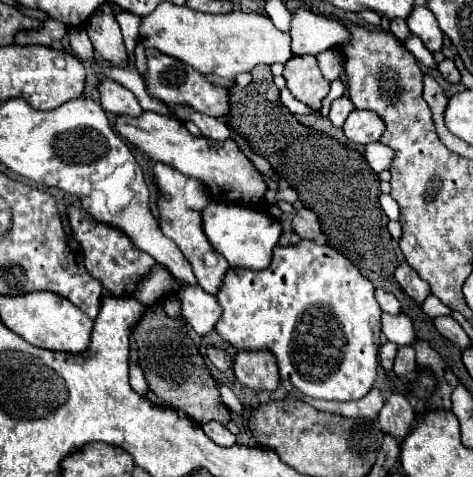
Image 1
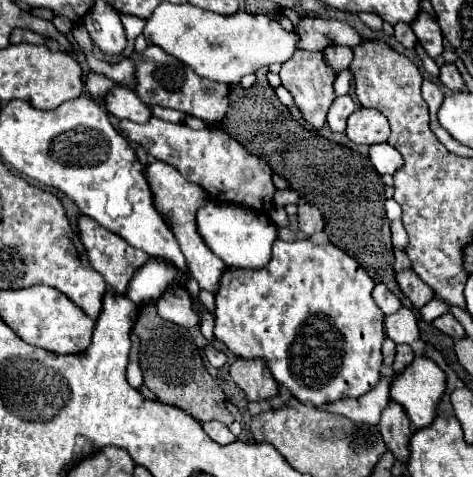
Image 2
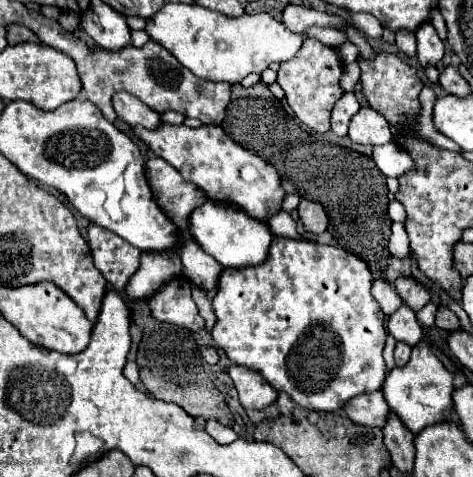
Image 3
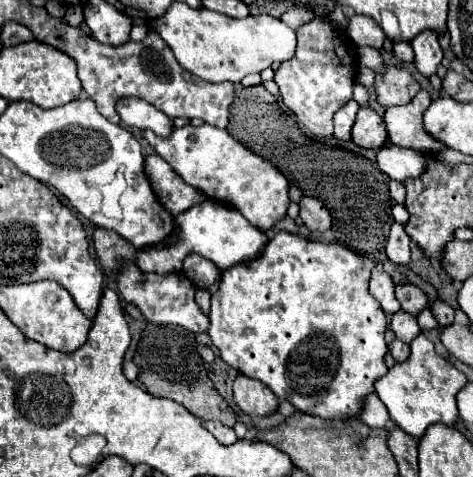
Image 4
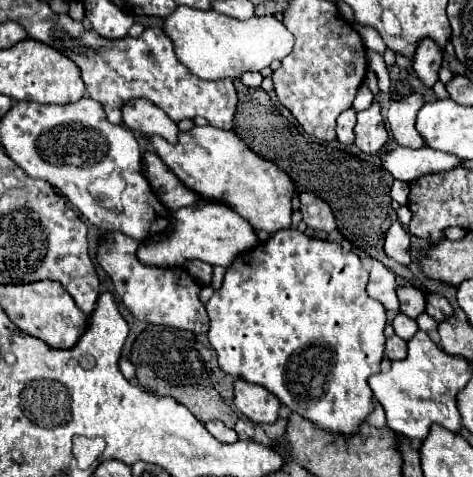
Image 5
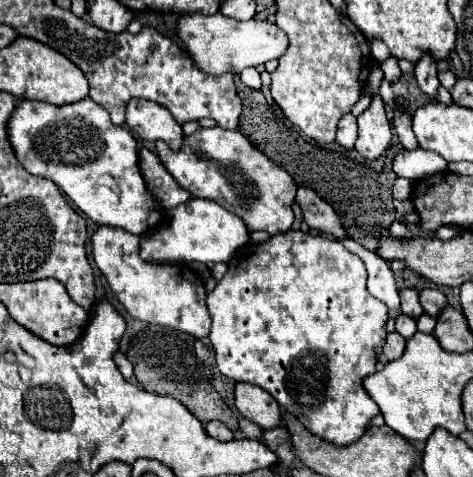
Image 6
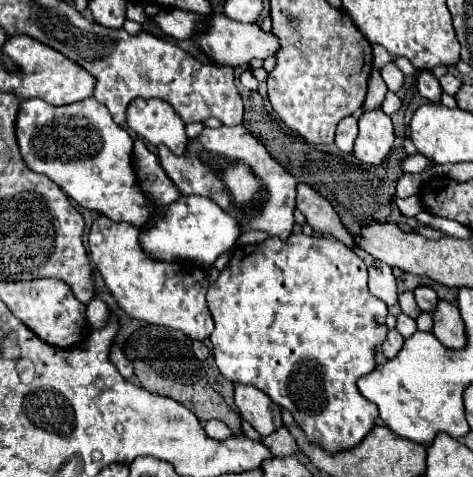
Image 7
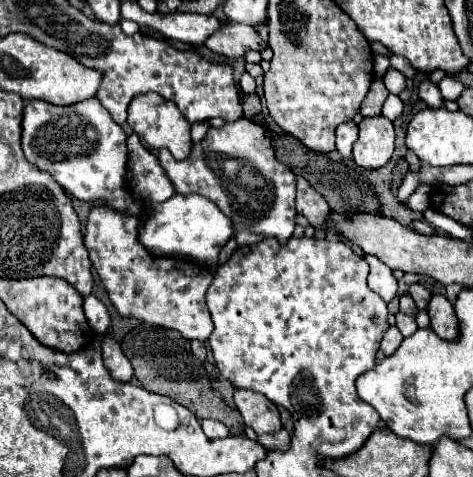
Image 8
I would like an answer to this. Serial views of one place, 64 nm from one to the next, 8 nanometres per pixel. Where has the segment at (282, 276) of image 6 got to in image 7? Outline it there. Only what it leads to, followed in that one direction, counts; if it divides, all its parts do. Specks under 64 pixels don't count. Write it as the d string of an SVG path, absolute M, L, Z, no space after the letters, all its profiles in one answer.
M290 234L288 240L270 236L260 244L238 246L206 294L216 324L210 342L220 374L232 382L260 388L278 406L292 412L310 442L332 454L358 446L378 418L376 404L360 396L356 380L376 366L376 346L384 342L388 332L388 308L370 294L366 280L366 264L342 242Z

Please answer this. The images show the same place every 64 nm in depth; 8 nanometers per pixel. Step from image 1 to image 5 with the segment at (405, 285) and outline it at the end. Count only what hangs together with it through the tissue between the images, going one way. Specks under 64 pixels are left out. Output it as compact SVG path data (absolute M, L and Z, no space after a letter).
M402 286L398 288L398 300L400 300L400 312L410 316L410 318L418 318L424 312L424 292L414 288L414 286Z

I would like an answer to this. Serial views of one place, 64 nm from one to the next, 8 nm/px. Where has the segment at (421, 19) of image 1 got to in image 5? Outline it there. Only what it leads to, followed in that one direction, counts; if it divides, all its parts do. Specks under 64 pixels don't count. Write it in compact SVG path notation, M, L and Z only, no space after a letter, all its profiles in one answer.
M424 40L424 44L416 50L416 60L412 66L426 88L432 88L436 84L440 62L442 62L440 48L436 48L432 40Z

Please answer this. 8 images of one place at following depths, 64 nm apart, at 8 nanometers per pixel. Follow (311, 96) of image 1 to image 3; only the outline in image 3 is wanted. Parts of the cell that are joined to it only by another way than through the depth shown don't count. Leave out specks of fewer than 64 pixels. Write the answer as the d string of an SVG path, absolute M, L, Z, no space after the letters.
M308 36L298 50L298 54L280 64L278 70L278 84L286 92L286 102L294 110L294 114L314 132L326 134L330 130L330 112L334 104L344 96L344 90L340 86L340 76L344 74L344 66L340 56L334 48L322 44L318 38Z

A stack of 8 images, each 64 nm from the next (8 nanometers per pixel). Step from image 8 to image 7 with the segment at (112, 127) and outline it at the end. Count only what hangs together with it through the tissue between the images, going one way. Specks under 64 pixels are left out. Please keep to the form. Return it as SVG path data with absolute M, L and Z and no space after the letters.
M38 98L22 102L16 118L16 138L28 168L38 174L46 174L66 192L68 198L76 200L80 206L96 210L110 220L124 220L136 224L138 228L142 228L156 214L156 208L140 192L140 188L136 188L136 178L132 176L132 136L124 128L120 128L112 120L110 112L94 98L86 98L84 102L68 106L52 106Z

